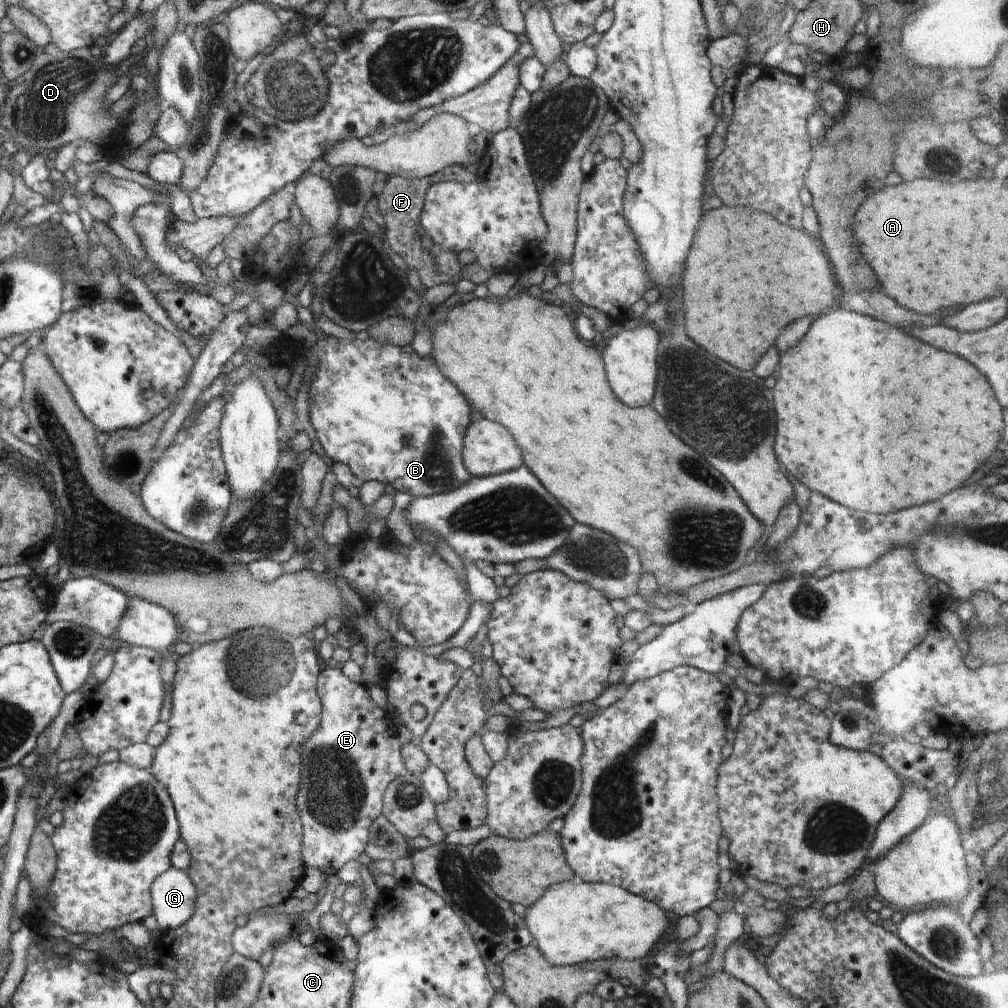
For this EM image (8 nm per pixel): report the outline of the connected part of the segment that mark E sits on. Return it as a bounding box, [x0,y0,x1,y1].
[297,668,407,876]

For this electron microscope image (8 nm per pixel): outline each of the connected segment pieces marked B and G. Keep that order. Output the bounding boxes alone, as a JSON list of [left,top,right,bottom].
[[305,336,472,497],[150,866,197,931]]

